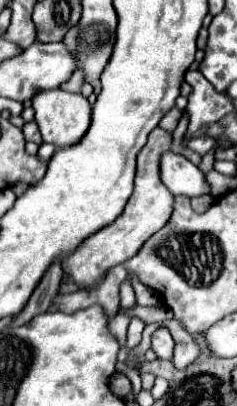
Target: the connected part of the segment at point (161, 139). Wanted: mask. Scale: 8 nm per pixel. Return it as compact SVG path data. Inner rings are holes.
M157 126L149 134L149 142L145 144L145 148L139 152L135 190L133 190L133 196L129 198L125 210L121 212L121 216L113 224L109 224L103 230L99 230L97 234L93 234L87 242L83 242L83 246L79 246L79 250L75 250L75 254L71 258L63 260L63 264L61 264L63 272L79 288L95 286L109 268L123 264L125 260L135 256L139 252L139 246L143 246L143 242L147 238L151 238L151 234L161 230L167 224L167 218L171 218L173 196L165 194L165 186L159 180L159 158L165 150L169 150L169 146L171 146L171 134Z

